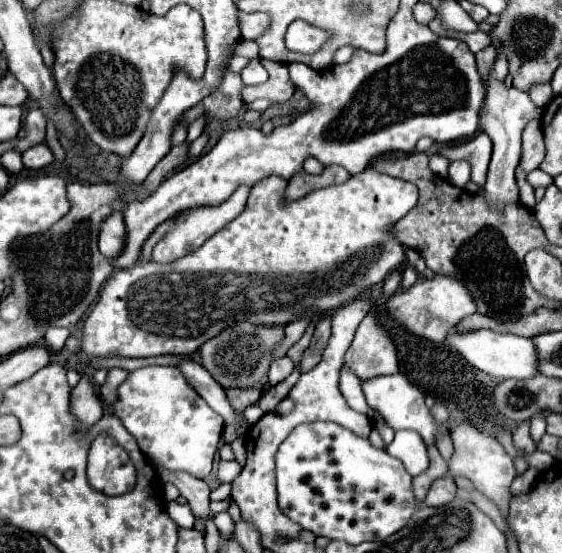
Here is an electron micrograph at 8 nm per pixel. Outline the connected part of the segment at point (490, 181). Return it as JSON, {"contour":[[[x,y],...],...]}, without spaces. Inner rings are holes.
{"contour":[[[491,69],[489,75],[489,93],[485,99],[485,107],[481,113],[481,129],[491,137],[493,141],[493,157],[489,163],[489,171],[487,171],[487,183],[483,185],[483,193],[485,199],[489,201],[491,207],[501,209],[505,205],[509,205],[511,201],[517,203],[519,201],[519,185],[515,179],[515,167],[519,163],[521,157],[521,133],[525,129],[525,125],[531,119],[539,119],[541,117],[541,109],[529,99],[529,95],[517,87],[507,87],[503,81],[499,81]]]}

